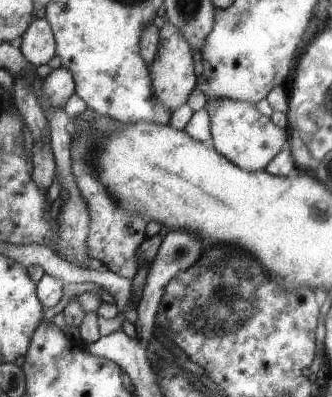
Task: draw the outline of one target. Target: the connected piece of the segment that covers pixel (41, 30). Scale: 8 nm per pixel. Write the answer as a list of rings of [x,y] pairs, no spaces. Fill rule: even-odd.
[[[47,17],[34,21],[23,38],[21,48],[34,66],[49,64],[59,54],[56,30],[52,22]]]

